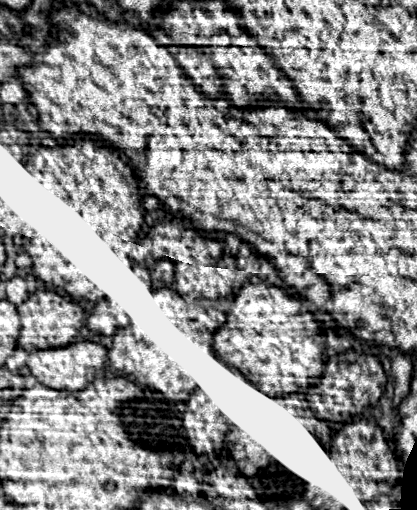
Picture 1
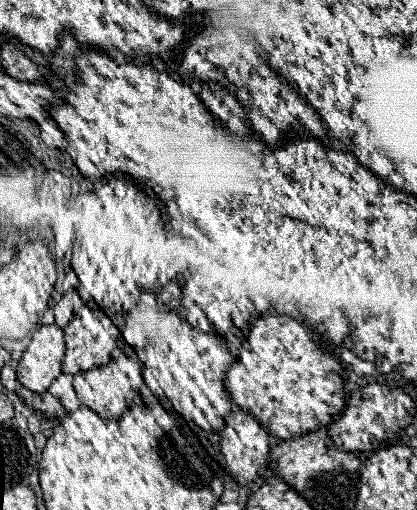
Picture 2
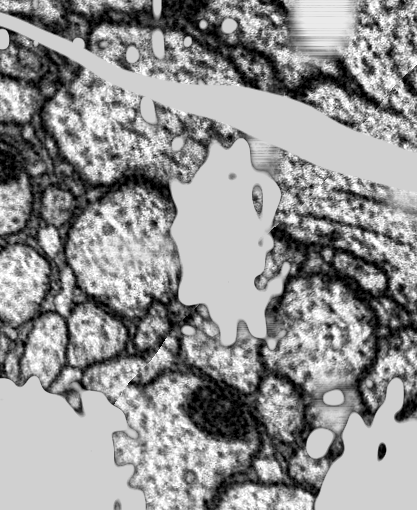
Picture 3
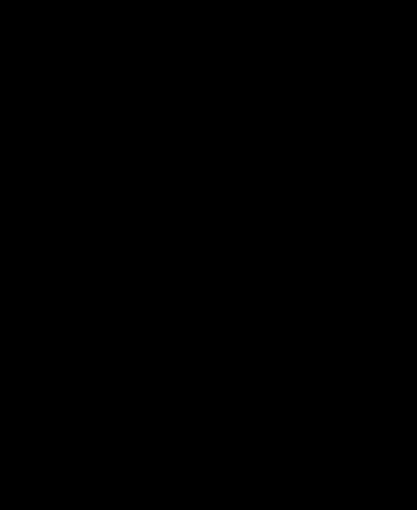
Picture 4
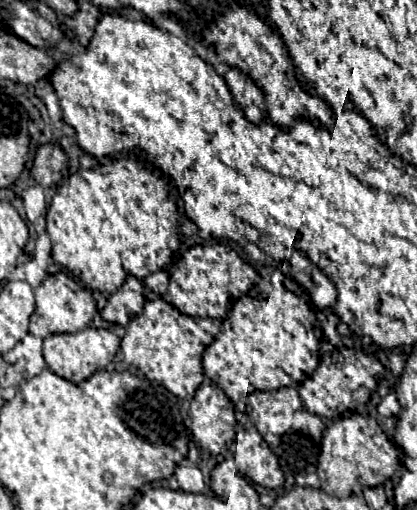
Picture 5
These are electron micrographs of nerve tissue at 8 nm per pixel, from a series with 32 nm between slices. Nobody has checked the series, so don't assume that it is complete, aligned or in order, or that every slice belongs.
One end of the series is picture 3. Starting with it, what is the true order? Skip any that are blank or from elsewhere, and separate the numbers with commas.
3, 5, 2, 1

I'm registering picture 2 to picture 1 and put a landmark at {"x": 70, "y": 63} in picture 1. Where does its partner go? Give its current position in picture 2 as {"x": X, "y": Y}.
{"x": 103, "y": 108}

